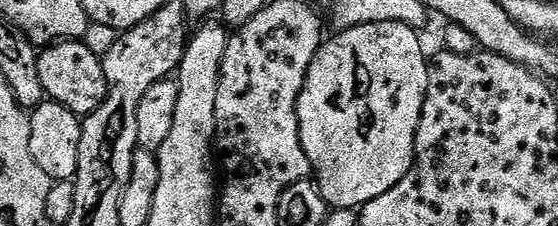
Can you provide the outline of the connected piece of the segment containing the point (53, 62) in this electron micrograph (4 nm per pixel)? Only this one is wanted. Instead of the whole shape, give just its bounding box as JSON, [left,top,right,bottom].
[38,40,108,116]

